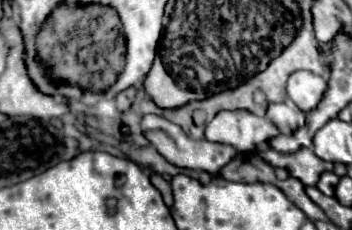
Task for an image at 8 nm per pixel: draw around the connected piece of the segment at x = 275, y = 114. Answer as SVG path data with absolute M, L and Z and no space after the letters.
M274 103L274 105L268 105L268 119L282 133L292 133L300 125L300 113L290 103Z

